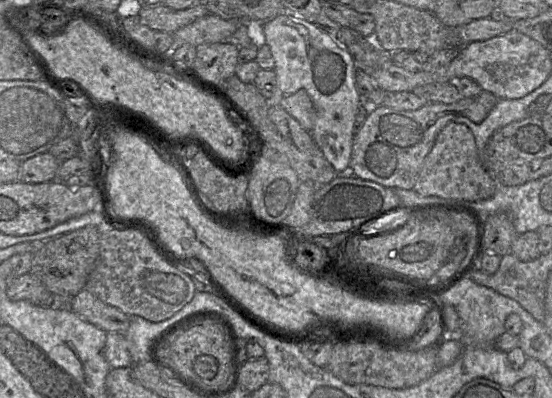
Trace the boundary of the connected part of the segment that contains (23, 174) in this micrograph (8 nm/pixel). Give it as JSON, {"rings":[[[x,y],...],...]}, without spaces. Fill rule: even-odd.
{"rings":[[[50,153],[29,158],[20,164],[17,181],[37,184],[56,180],[60,162]]]}

